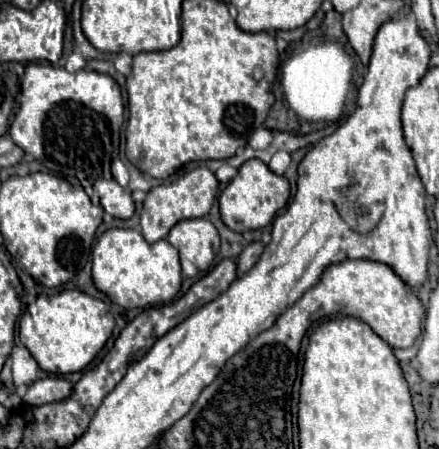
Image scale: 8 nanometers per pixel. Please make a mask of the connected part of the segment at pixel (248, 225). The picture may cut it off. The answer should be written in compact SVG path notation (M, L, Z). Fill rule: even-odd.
M249 159L239 167L237 177L221 191L219 195L219 209L223 223L237 231L251 231L269 225L277 211L281 211L289 201L289 183L281 175L273 175L269 167L259 159Z

